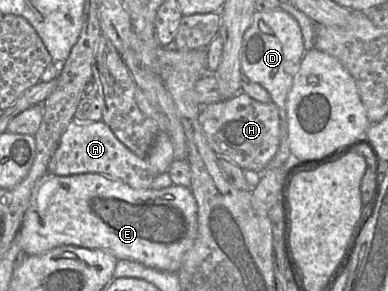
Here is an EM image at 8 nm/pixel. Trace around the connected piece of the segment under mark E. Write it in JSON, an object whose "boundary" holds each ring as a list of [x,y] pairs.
{"boundary":[[[96,173],[70,176],[43,175],[35,184],[18,237],[27,255],[40,255],[55,247],[73,245],[102,250],[117,260],[131,260],[165,272],[178,273],[184,254],[191,248],[198,230],[197,203],[189,187],[171,185],[156,190],[136,189]]]}

